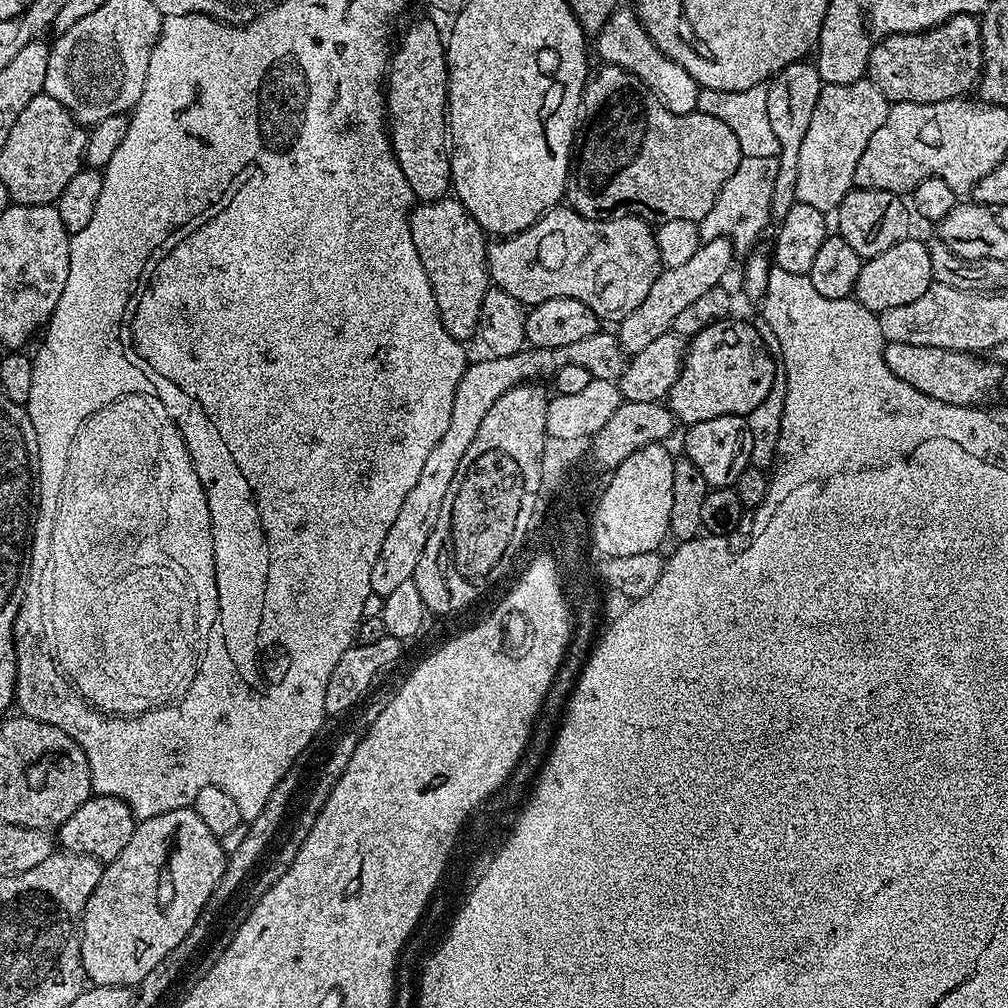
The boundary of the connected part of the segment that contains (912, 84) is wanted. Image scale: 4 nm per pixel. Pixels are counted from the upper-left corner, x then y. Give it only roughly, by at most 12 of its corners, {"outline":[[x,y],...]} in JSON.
{"outline":[[959,12],[878,41],[867,79],[892,104],[958,100],[984,71]]}

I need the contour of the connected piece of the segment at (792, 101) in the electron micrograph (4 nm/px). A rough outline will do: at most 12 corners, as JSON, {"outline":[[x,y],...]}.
{"outline":[[815,63],[767,81],[766,114],[780,147],[772,220],[797,203],[798,154],[818,94]]}

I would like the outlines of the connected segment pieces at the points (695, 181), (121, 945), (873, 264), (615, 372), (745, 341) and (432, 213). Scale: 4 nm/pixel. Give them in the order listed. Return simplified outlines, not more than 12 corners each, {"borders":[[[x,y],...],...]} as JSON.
{"borders":[[[601,63],[580,97],[567,207],[697,222],[734,130],[674,114]],[[195,807],[137,823],[84,906],[93,985],[137,986],[226,870]],[[909,238],[861,263],[854,300],[879,314],[922,298],[928,244]],[[607,330],[525,347],[464,369],[446,434],[386,530],[370,570],[376,598],[413,579],[454,470],[506,390],[582,366],[619,381]],[[748,320],[687,341],[666,397],[681,425],[747,417],[778,371]],[[455,198],[409,211],[442,326],[477,335],[484,229]]]}

